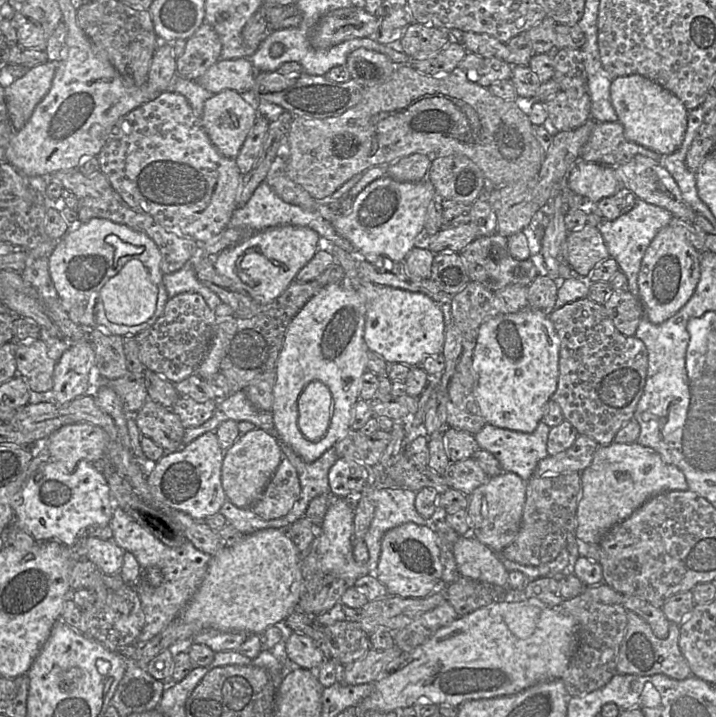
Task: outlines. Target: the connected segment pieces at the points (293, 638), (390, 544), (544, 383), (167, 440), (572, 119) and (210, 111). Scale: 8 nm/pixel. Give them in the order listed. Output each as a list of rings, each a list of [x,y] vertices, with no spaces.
[[[295,632],[285,642],[285,650],[292,662],[300,668],[310,671],[316,671],[326,660],[313,639]]]
[[[407,522],[384,534],[374,575],[386,587],[388,596],[424,598],[442,586],[442,572],[438,535],[428,526]]]
[[[526,307],[516,313],[486,319],[473,351],[473,392],[486,423],[532,433],[557,389],[560,339],[549,315]]]
[[[148,398],[138,411],[135,421],[140,433],[161,446],[164,454],[183,447],[185,428],[171,409]]]
[[[583,88],[559,91],[544,102],[555,132],[573,130],[590,117],[590,95]]]
[[[223,90],[205,101],[200,122],[213,145],[225,157],[235,159],[257,116],[256,101],[253,102],[236,91]]]

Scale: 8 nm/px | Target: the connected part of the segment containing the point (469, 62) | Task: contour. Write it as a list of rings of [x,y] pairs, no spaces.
[[[467,53],[454,69],[454,73],[463,73],[471,82],[488,87],[495,82],[510,80],[513,66],[495,58]]]

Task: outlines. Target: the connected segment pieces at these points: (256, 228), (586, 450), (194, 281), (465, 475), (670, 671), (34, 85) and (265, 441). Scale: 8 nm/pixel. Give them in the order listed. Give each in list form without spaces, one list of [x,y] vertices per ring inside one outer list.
[[[262,182],[256,188],[245,205],[237,207],[234,210],[229,221],[229,228],[242,229],[244,232],[248,233],[248,236],[268,228],[283,225],[309,227],[316,231],[321,238],[331,241],[347,253],[350,254],[355,250],[352,243],[339,235],[332,222],[326,219],[320,211],[316,209],[305,209],[297,205],[286,203],[273,191],[267,182]]]
[[[578,434],[574,443],[567,450],[554,456],[548,455],[539,461],[534,477],[555,476],[565,473],[584,471],[592,462],[599,444],[592,438]]]
[[[186,263],[181,269],[163,275],[163,285],[169,299],[181,293],[191,292],[200,294],[213,311],[221,303],[218,295],[198,280],[192,263]]]
[[[473,458],[451,462],[443,476],[450,488],[459,490],[469,496],[489,478]]]
[[[627,611],[627,621],[625,636],[621,642],[617,659],[617,674],[637,676],[664,674],[675,680],[684,680],[692,674],[679,647],[679,624],[671,622],[667,638],[659,639],[654,635],[650,625],[636,613]]]
[[[46,61],[5,87],[8,113],[16,131],[31,118],[36,106],[49,92],[57,63]]]
[[[261,428],[241,434],[224,453],[221,479],[227,499],[238,508],[251,508],[263,495],[283,456],[273,434]]]

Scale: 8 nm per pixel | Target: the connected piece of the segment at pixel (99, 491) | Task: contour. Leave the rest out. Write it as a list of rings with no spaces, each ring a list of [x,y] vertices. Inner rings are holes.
[[[81,460],[74,472],[69,472],[63,463],[48,461],[31,475],[22,490],[22,504],[15,510],[17,525],[37,542],[58,541],[73,546],[84,528],[110,524],[110,496],[108,482],[94,463]]]

